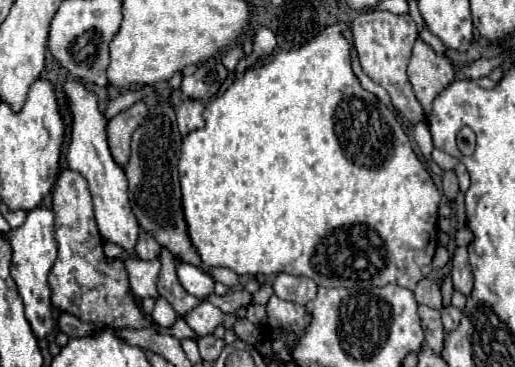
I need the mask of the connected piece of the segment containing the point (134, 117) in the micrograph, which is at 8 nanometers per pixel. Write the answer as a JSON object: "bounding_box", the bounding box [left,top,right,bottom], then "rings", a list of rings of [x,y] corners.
{"bounding_box":[107,100,147,166],"rings":[[[139,100],[131,108],[127,108],[125,112],[119,112],[117,116],[113,116],[109,120],[109,124],[107,124],[107,140],[109,140],[111,154],[113,154],[113,158],[115,158],[115,162],[119,166],[127,164],[131,134],[135,132],[139,122],[145,118],[145,114],[147,114],[147,106],[145,106],[145,102]]]}

